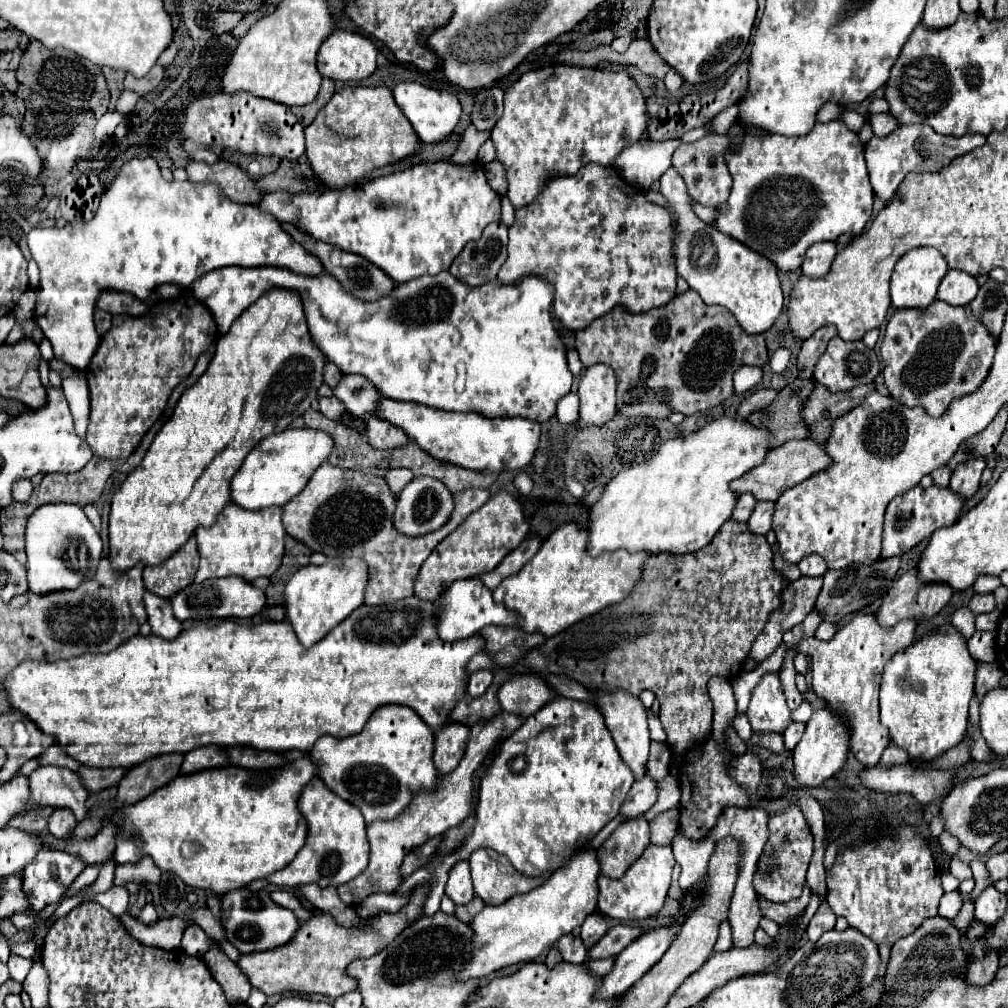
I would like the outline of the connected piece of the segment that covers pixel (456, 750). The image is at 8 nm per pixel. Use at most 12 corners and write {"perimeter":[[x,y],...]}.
{"perimeter":[[467,725],[435,733],[435,767],[451,773],[467,749]]}

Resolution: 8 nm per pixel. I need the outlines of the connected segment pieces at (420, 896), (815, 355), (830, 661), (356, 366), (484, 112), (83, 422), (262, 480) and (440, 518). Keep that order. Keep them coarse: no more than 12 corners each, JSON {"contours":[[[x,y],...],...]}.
{"contours":[[[417,885],[397,913],[357,927],[329,913],[279,949],[237,965],[265,995],[357,991],[347,965],[385,949],[423,915]],[[833,325],[803,341],[797,357],[799,377],[813,377],[813,367],[837,335]],[[855,613],[829,641],[807,639],[811,685],[851,717],[851,753],[875,767],[883,667],[917,621],[883,629]],[[215,269],[219,333],[271,287],[389,399],[545,423],[573,375],[539,277],[357,301],[329,273]],[[503,89],[477,91],[471,121],[493,129],[503,115]],[[65,377],[75,431],[85,437],[89,389],[85,377]],[[329,433],[265,437],[231,481],[243,509],[287,505],[323,465]],[[433,477],[397,495],[395,529],[409,537],[441,529],[453,495]]]}

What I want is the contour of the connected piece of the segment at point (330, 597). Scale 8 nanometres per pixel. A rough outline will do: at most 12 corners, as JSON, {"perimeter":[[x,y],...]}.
{"perimeter":[[333,557],[285,587],[311,647],[363,605],[367,563]]}

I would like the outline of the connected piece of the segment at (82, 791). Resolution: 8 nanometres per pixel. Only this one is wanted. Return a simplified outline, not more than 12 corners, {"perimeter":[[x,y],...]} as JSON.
{"perimeter":[[39,767],[29,777],[33,810],[69,807],[87,815],[79,773]]}

